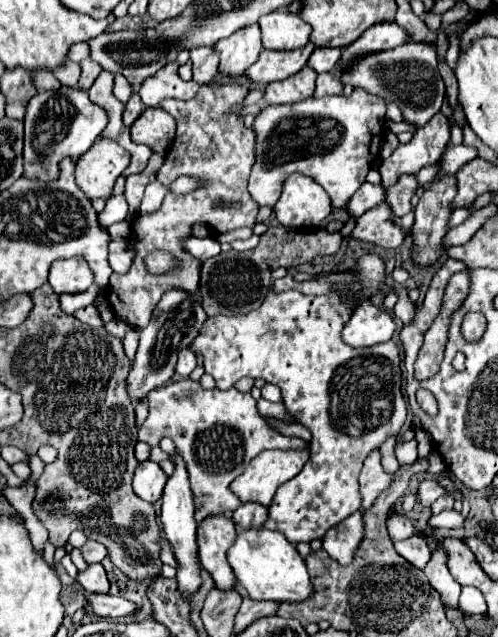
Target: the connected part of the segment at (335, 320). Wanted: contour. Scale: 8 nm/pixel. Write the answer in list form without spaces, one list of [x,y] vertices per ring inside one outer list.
[[[269,292],[263,304],[249,314],[207,318],[199,336],[191,344],[191,348],[203,356],[205,372],[215,378],[219,390],[233,387],[239,379],[246,376],[253,379],[263,378],[269,384],[281,388],[287,412],[299,424],[311,430],[311,460],[307,462],[303,472],[299,472],[295,478],[277,488],[267,508],[267,520],[263,524],[269,530],[283,532],[287,540],[293,544],[323,538],[329,528],[337,526],[341,520],[345,520],[361,508],[357,478],[363,460],[369,456],[371,450],[379,448],[389,436],[397,436],[405,424],[407,402],[401,394],[399,348],[395,342],[385,342],[371,348],[347,346],[341,340],[341,332],[351,314],[351,304],[343,302],[337,296],[337,292],[323,296],[305,296],[301,292]]]

